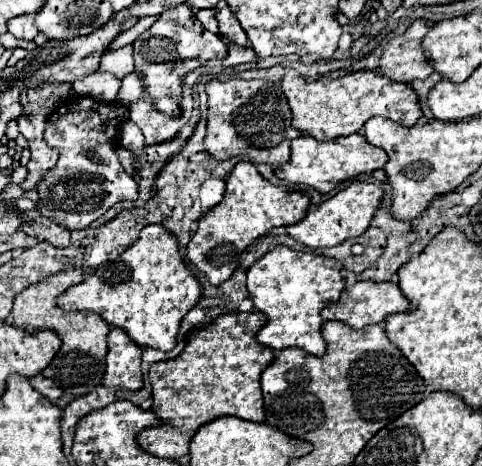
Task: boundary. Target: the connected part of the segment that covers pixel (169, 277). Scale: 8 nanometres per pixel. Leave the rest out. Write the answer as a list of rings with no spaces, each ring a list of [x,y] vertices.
[[[156,223],[156,225],[146,225],[138,241],[134,241],[116,261],[98,267],[82,283],[66,289],[56,301],[64,311],[94,311],[102,315],[110,325],[124,329],[140,347],[172,351],[176,345],[180,321],[200,301],[200,297],[202,297],[202,287],[198,279],[192,275],[192,271],[186,267],[178,249],[176,235],[168,231],[164,225]]]

